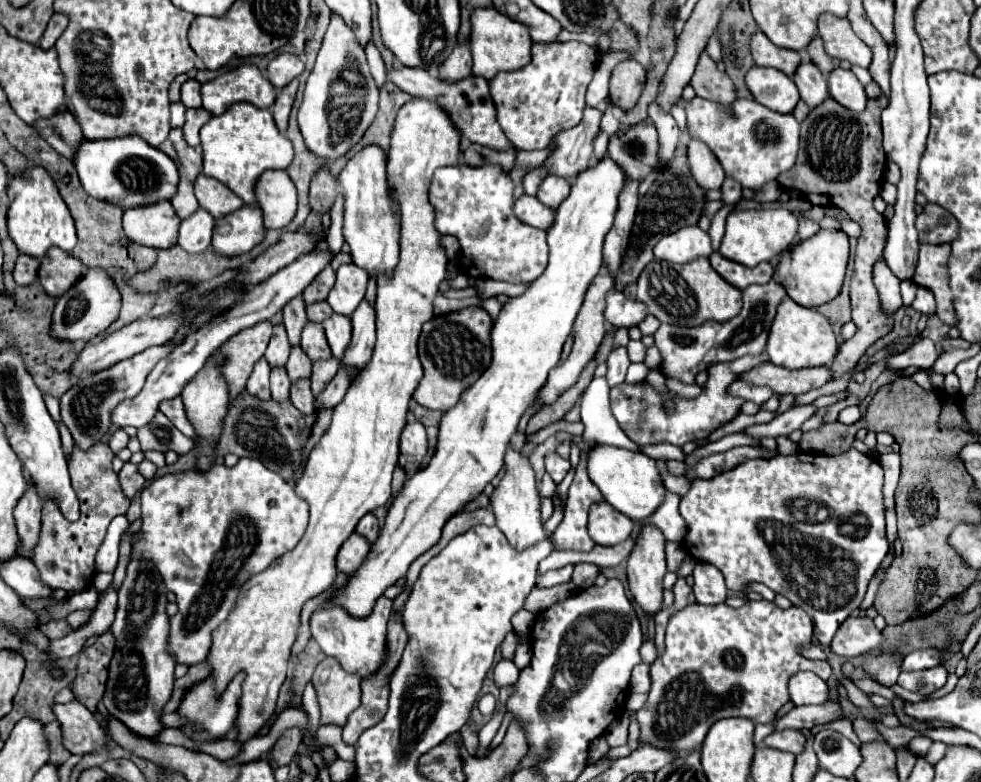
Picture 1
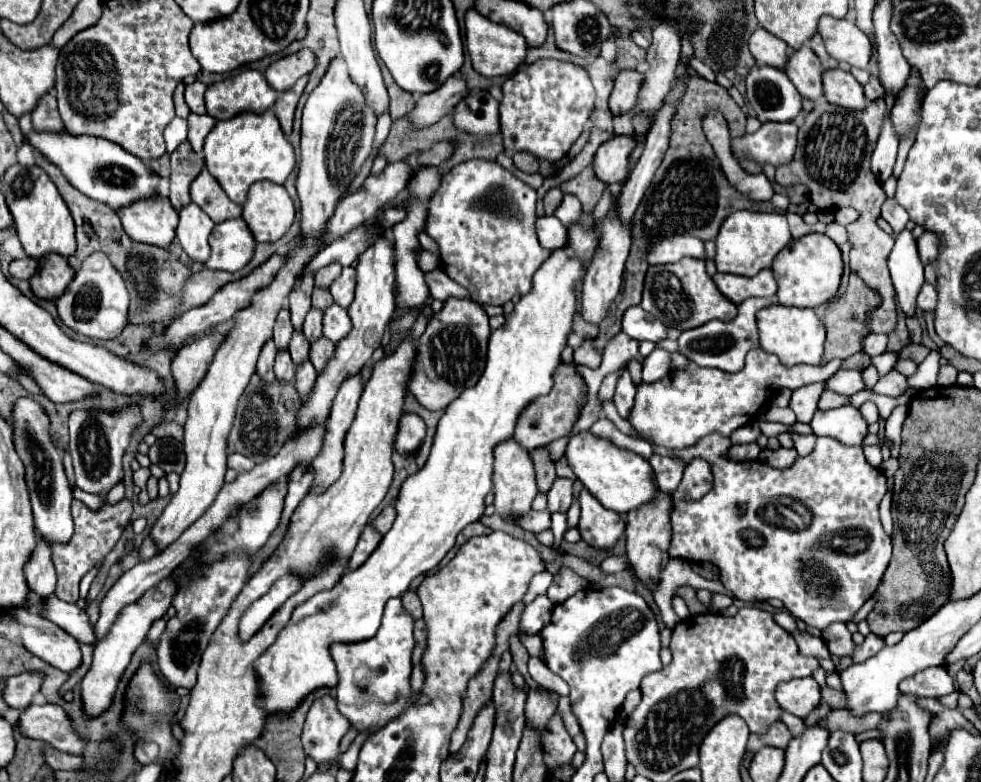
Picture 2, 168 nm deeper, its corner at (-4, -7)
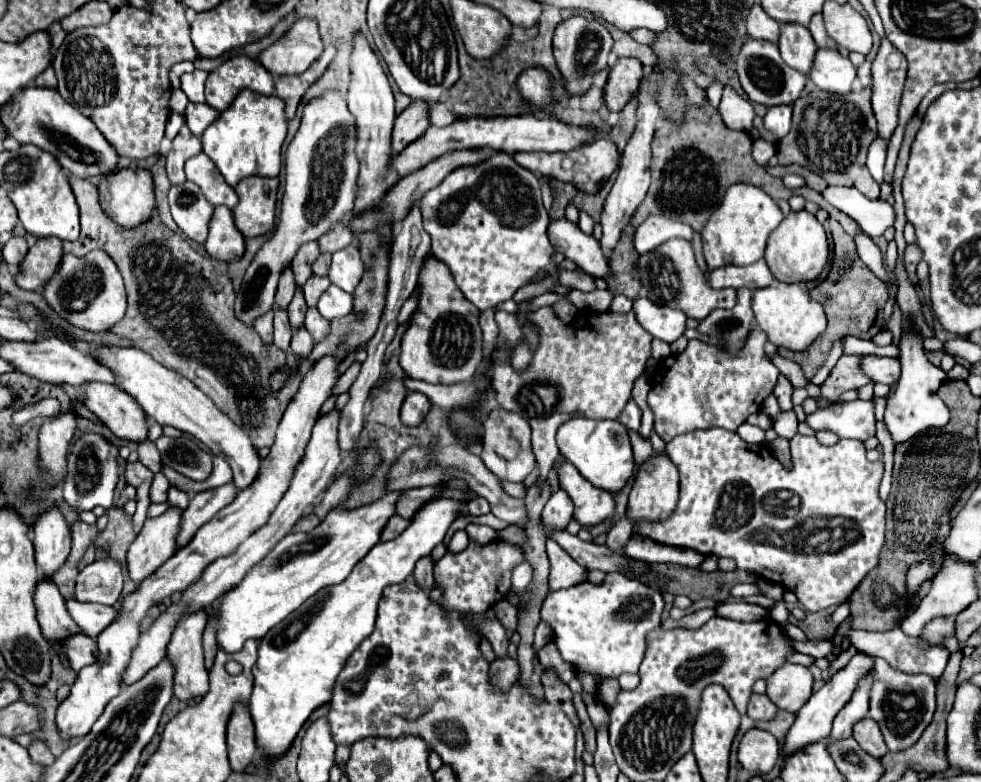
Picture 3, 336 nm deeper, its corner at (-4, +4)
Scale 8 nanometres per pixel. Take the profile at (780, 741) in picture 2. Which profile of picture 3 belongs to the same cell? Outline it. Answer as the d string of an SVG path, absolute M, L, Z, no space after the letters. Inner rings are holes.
M752 695L750 707L748 707L748 717L754 721L770 721L778 713L778 707L766 697L766 695Z

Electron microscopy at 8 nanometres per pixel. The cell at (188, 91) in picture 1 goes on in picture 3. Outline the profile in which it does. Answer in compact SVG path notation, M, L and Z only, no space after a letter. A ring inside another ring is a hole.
M200 69L182 75L182 91L188 95L190 101L204 103L204 81L206 81L206 77L208 77L208 73L200 71Z

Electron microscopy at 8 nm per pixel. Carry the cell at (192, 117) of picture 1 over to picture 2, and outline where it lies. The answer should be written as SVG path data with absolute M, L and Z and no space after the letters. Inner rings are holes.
M190 114L188 116L188 142L192 144L192 148L196 152L202 152L204 140L208 136L208 132L212 130L212 126L216 124L214 118L210 118L208 114L198 116L198 114Z

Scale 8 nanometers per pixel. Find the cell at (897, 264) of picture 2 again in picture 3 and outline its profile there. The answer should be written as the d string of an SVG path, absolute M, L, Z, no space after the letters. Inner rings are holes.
M906 317L902 321L902 337L900 337L898 349L900 349L902 375L898 381L898 389L888 399L886 413L884 413L884 423L886 423L888 431L892 433L894 443L902 443L902 441L906 441L906 439L914 437L916 433L930 429L930 427L944 427L950 419L948 407L944 405L944 401L940 397L936 397L938 387L946 379L946 373L928 361L924 347L922 347L922 335L918 333L918 329L910 317Z

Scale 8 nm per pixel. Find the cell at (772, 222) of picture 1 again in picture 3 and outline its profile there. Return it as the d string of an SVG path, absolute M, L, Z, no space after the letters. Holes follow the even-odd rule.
M746 183L730 187L724 195L722 207L710 215L704 231L704 257L710 269L724 265L752 265L764 257L768 235L782 223L784 215L776 201L772 201L762 189Z

